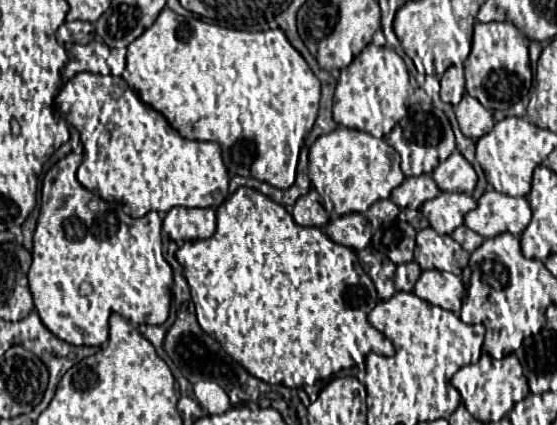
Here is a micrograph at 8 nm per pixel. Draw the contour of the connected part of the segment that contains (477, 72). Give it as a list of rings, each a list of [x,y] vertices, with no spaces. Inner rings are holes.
[[[509,21],[475,23],[471,53],[465,61],[467,93],[473,95],[485,109],[509,109],[531,89],[531,65],[527,37]]]

